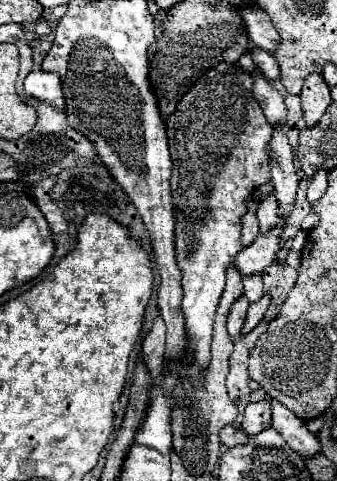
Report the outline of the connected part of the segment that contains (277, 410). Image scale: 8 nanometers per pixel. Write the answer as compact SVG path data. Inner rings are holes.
M264 396L264 400L272 406L272 428L286 440L286 444L294 452L302 452L302 456L314 456L320 452L320 444L314 434L306 428L306 424L296 418L284 404L278 400Z

